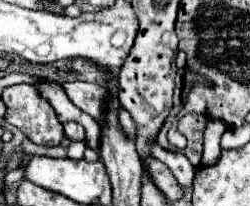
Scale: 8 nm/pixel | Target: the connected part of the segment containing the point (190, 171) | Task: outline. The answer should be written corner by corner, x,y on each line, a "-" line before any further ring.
151,142
151,156
161,160
163,164
167,164
181,186
191,186
193,184
195,168
191,166
191,162
181,152
171,152
171,150
161,148
157,142

